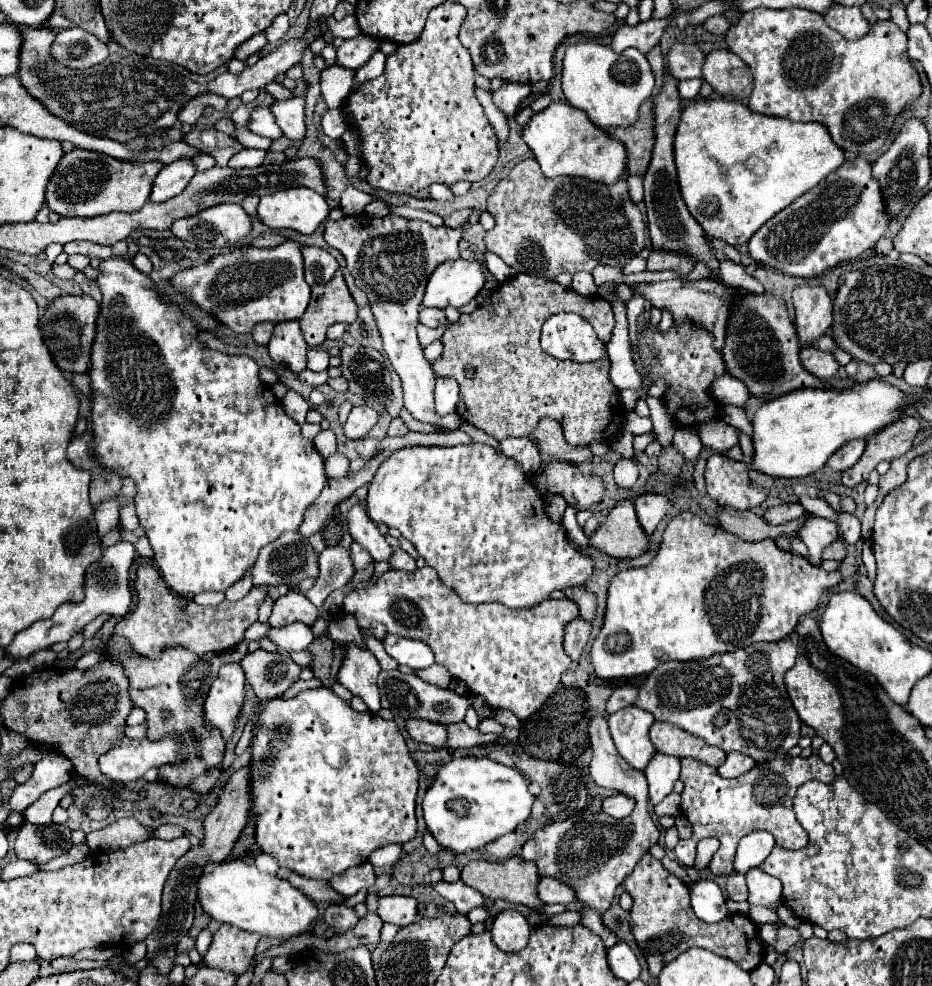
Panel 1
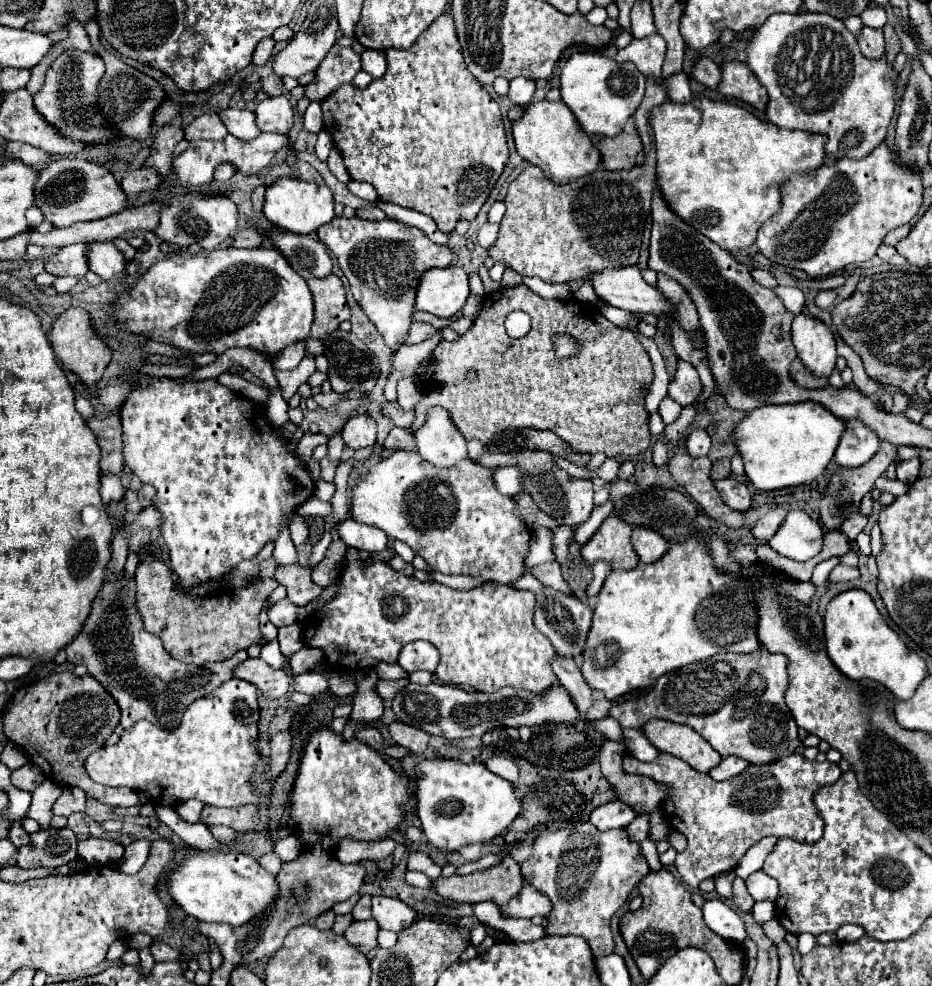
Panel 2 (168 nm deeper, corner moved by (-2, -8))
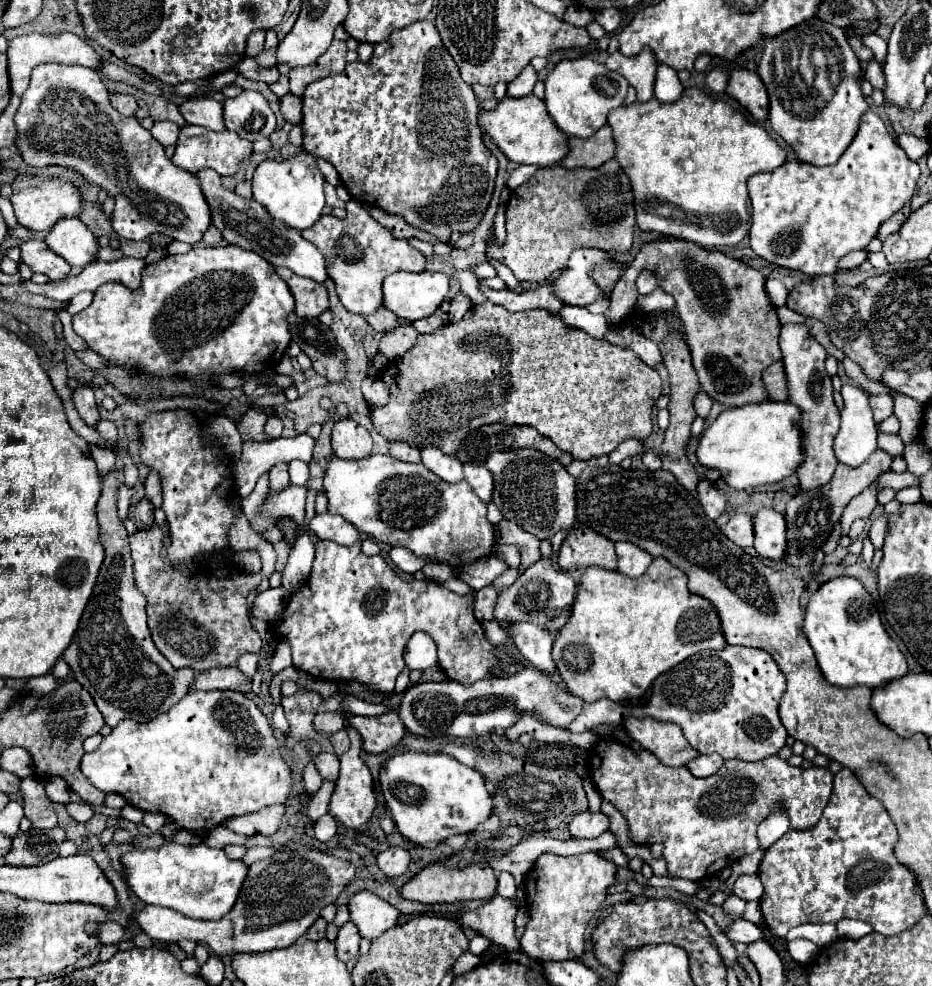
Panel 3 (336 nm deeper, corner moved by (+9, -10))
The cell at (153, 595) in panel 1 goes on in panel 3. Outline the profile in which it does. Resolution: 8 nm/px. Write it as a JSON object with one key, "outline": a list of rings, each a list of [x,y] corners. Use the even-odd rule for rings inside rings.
{"outline":[[[152,524],[148,530],[140,530],[130,536],[132,560],[136,570],[136,586],[146,596],[146,614],[148,628],[152,632],[152,640],[162,656],[174,668],[192,668],[196,672],[204,672],[216,666],[234,666],[242,654],[262,650],[262,640],[258,632],[252,630],[248,622],[248,594],[260,584],[260,574],[244,574],[236,572],[234,576],[202,576],[202,574],[184,574],[176,570],[172,564],[162,560],[164,548],[164,532],[158,524]]]}

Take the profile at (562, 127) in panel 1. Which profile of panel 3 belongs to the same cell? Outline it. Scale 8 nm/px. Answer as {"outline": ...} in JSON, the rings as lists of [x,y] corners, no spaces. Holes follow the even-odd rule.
{"outline":[[[534,94],[524,98],[508,98],[498,100],[494,110],[480,110],[478,114],[480,128],[492,138],[492,142],[504,152],[504,156],[518,164],[536,164],[542,168],[556,166],[568,154],[566,134],[554,126],[552,118],[546,112],[546,104]]]}

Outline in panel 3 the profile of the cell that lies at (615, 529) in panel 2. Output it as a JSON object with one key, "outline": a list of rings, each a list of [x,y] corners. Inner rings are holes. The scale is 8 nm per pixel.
{"outline":[[[586,526],[574,528],[564,538],[558,552],[558,566],[566,572],[586,570],[590,566],[614,570],[616,562],[618,560],[614,552],[614,542]]]}

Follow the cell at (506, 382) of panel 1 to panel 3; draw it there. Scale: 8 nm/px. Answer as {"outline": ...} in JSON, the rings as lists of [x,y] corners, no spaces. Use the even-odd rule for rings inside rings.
{"outline":[[[492,302],[472,306],[460,322],[444,324],[442,328],[434,330],[434,334],[418,336],[416,346],[410,352],[406,352],[402,358],[394,360],[394,362],[388,362],[388,366],[380,372],[380,378],[390,388],[390,400],[388,400],[386,406],[372,406],[370,408],[370,420],[372,420],[372,426],[376,428],[376,432],[380,436],[384,436],[388,442],[404,442],[404,444],[416,446],[416,448],[436,446],[436,448],[444,450],[444,454],[448,454],[448,456],[454,456],[454,452],[458,450],[464,436],[470,434],[472,430],[476,430],[484,424],[504,422],[504,424],[526,424],[526,426],[536,428],[542,436],[550,438],[560,450],[568,452],[572,458],[578,458],[578,460],[598,458],[602,454],[610,454],[620,442],[624,442],[628,438],[646,440],[652,434],[652,408],[654,408],[654,402],[662,394],[662,382],[660,382],[658,372],[652,370],[650,366],[646,366],[632,350],[624,350],[616,344],[610,344],[606,338],[592,338],[592,336],[584,334],[584,330],[568,328],[568,326],[564,326],[564,322],[558,314],[552,314],[548,310],[508,312],[506,308],[496,306]]]}

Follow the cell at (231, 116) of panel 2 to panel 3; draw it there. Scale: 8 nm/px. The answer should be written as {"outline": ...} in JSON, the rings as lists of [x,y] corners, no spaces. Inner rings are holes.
{"outline":[[[196,96],[188,98],[180,106],[180,114],[188,124],[204,126],[208,130],[224,130],[222,120],[222,104],[216,102],[212,96]]]}

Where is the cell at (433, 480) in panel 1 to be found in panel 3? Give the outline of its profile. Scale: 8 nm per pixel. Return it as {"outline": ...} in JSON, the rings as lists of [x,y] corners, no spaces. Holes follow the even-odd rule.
{"outline":[[[372,454],[364,460],[340,460],[334,456],[324,472],[322,492],[328,498],[328,512],[342,516],[362,534],[372,536],[376,542],[408,548],[418,556],[438,560],[448,566],[470,564],[478,556],[492,554],[496,544],[494,526],[486,520],[486,504],[472,492],[472,488],[464,480],[458,484],[442,482],[422,464],[408,464],[382,454]]]}

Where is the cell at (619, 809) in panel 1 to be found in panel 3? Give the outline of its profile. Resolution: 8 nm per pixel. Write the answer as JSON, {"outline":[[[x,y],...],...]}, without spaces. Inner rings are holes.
{"outline":[[[580,812],[568,824],[570,838],[598,838],[602,832],[608,830],[608,818],[604,814],[594,812]]]}

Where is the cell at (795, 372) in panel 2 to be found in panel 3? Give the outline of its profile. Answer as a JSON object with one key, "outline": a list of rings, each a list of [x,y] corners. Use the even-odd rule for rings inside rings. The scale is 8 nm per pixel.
{"outline":[[[774,362],[768,366],[762,374],[762,382],[768,392],[768,400],[772,402],[784,402],[788,400],[788,390],[786,390],[786,376],[784,376],[784,366],[782,362]]]}

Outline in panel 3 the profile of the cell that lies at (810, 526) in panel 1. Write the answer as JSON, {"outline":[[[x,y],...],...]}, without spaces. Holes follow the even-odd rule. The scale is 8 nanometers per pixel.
{"outline":[[[762,508],[752,516],[754,550],[762,558],[780,560],[786,552],[786,522],[784,516],[772,508]]]}

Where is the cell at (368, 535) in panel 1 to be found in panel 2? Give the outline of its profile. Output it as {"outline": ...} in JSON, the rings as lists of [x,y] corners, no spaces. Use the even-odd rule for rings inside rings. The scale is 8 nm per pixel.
{"outline":[[[347,518],[339,524],[339,538],[351,546],[351,548],[357,548],[357,550],[365,550],[369,554],[375,554],[375,552],[381,552],[387,548],[387,536],[385,532],[381,532],[379,528],[375,526],[367,526],[367,524],[361,524],[353,518]]]}

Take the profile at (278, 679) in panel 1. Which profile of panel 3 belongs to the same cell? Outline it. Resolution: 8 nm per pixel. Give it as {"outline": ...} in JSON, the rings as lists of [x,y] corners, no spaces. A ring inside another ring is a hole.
{"outline":[[[236,666],[232,668],[212,668],[208,672],[196,674],[190,692],[210,692],[210,690],[236,690],[248,694],[252,690],[252,682],[244,676]]]}

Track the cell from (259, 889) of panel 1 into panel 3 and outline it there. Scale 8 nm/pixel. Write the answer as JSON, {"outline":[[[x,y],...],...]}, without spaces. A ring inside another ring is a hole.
{"outline":[[[168,842],[160,848],[134,848],[120,856],[130,890],[144,902],[178,910],[198,920],[220,920],[234,906],[248,866],[230,860],[224,850],[210,848],[204,842],[188,846]]]}

